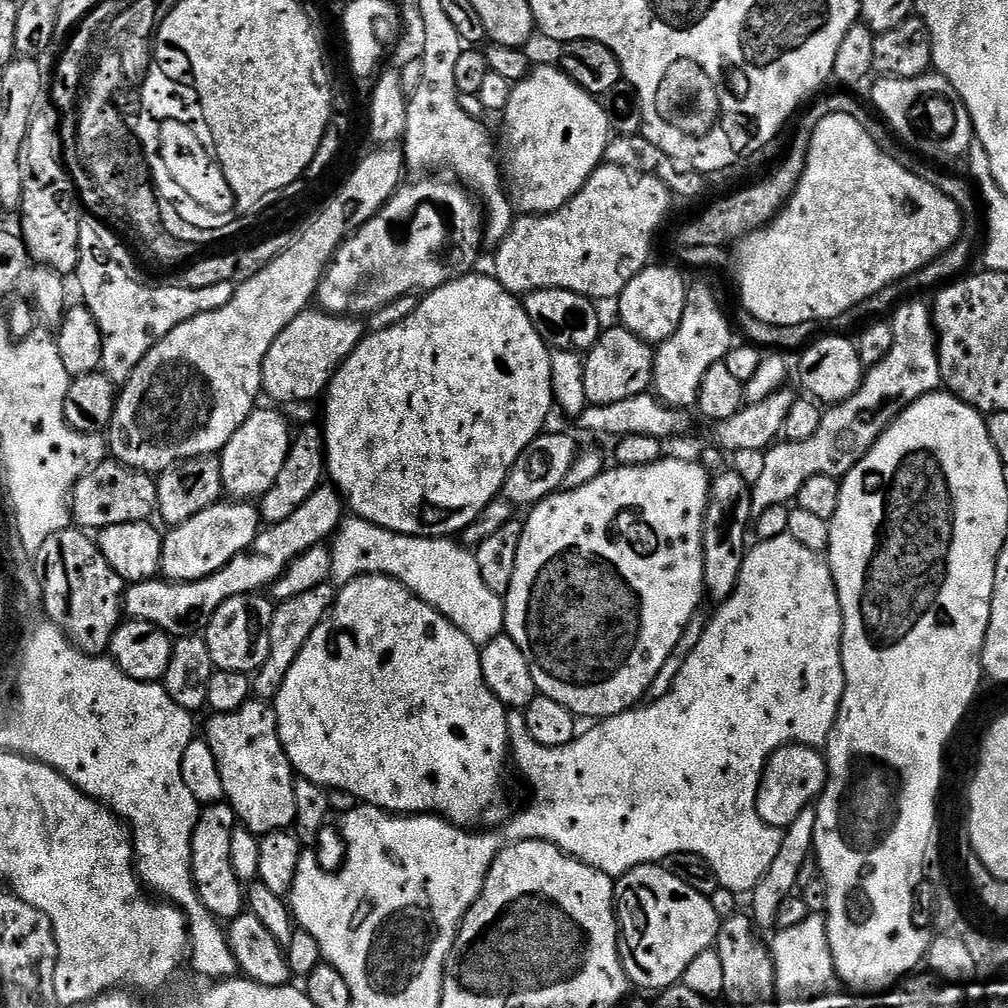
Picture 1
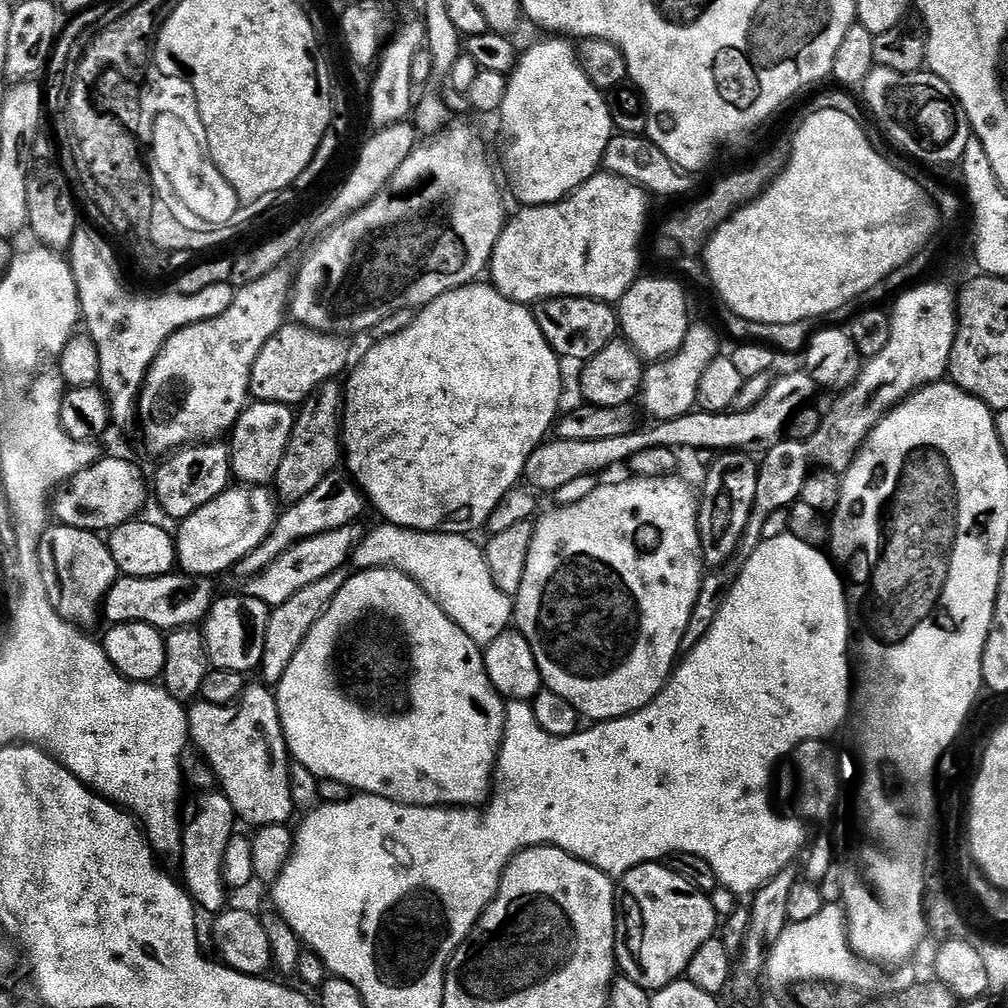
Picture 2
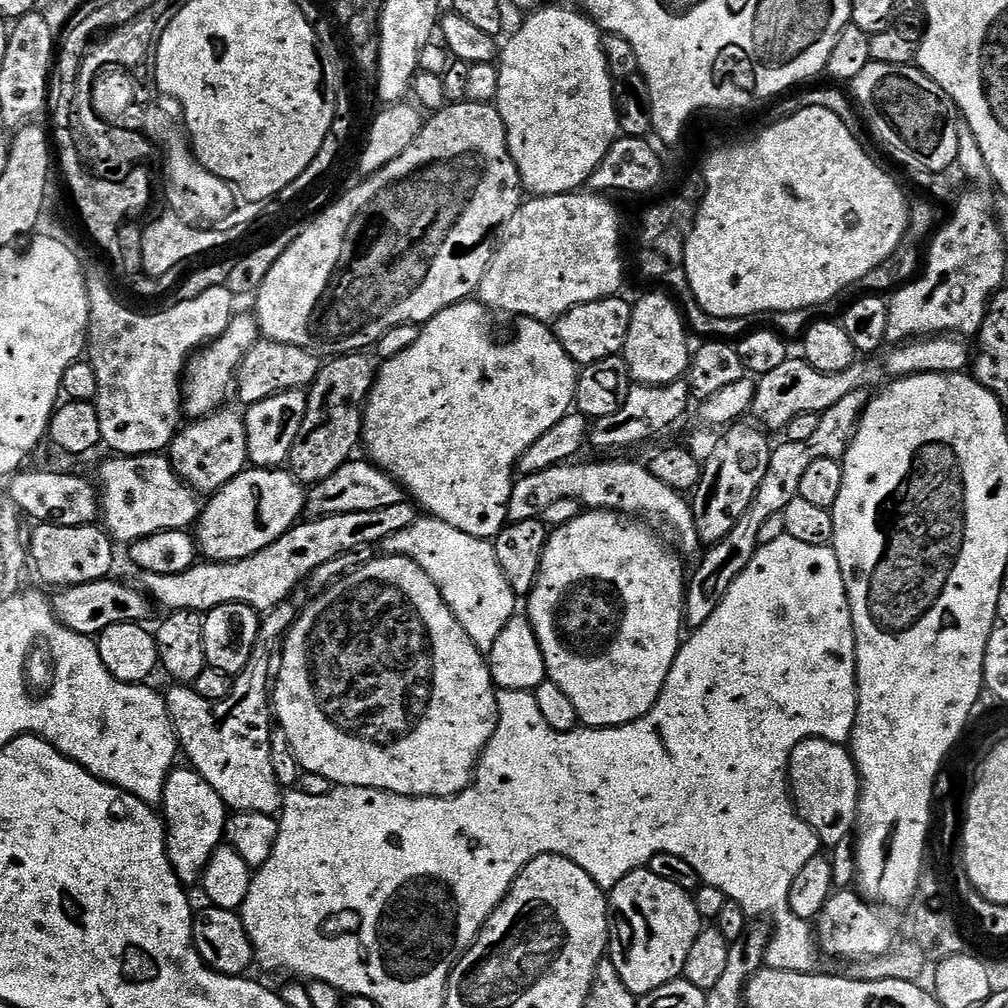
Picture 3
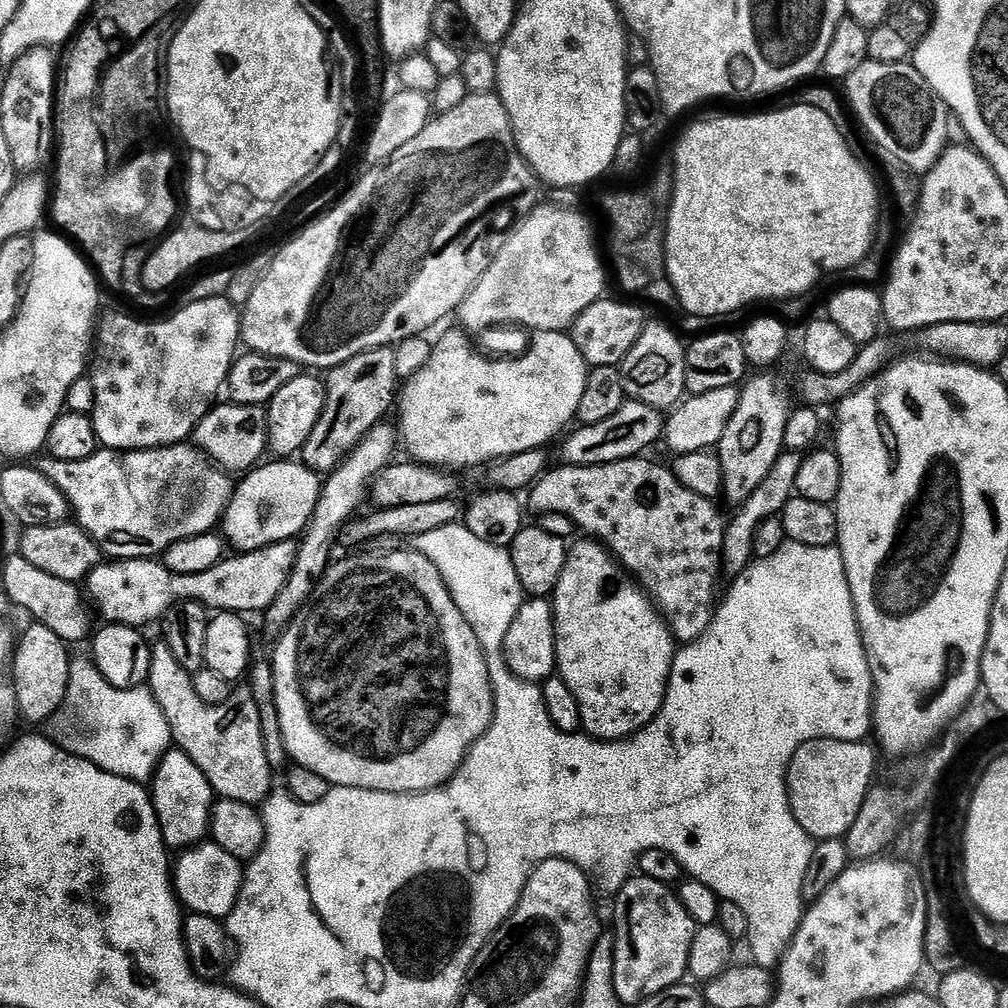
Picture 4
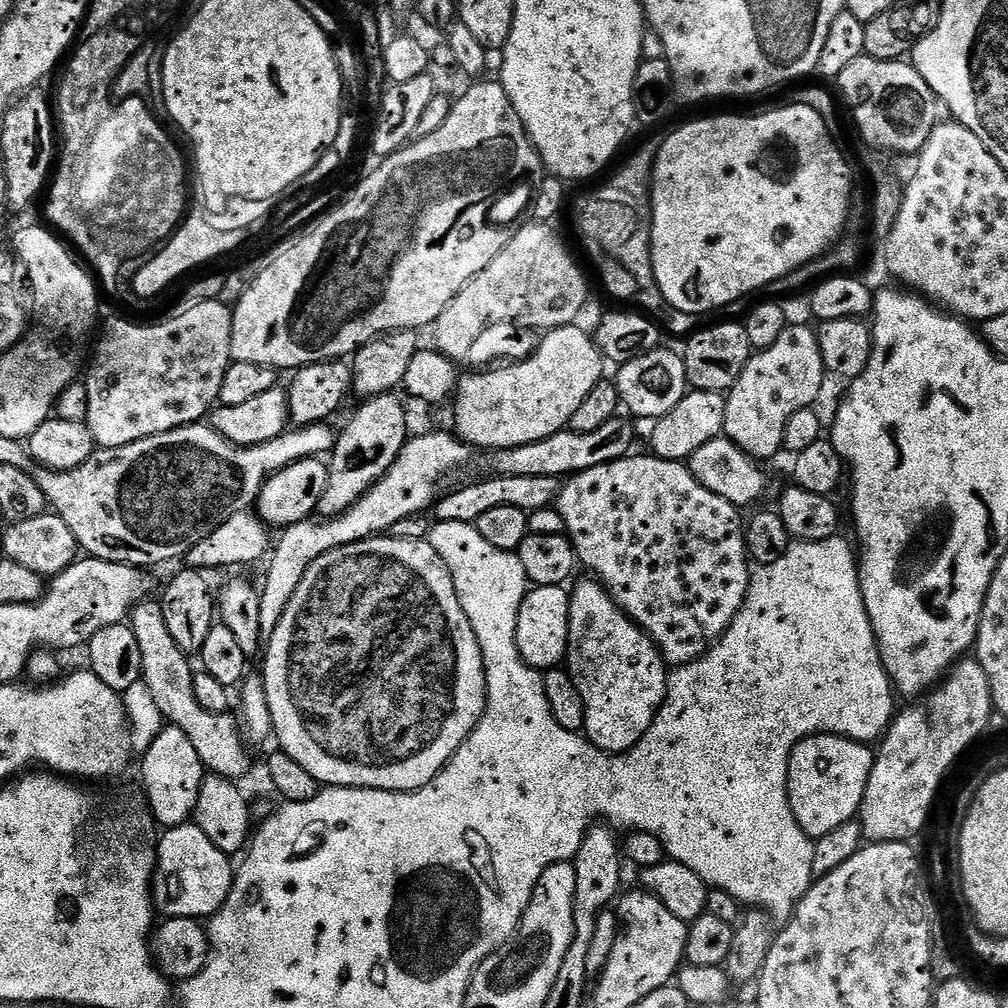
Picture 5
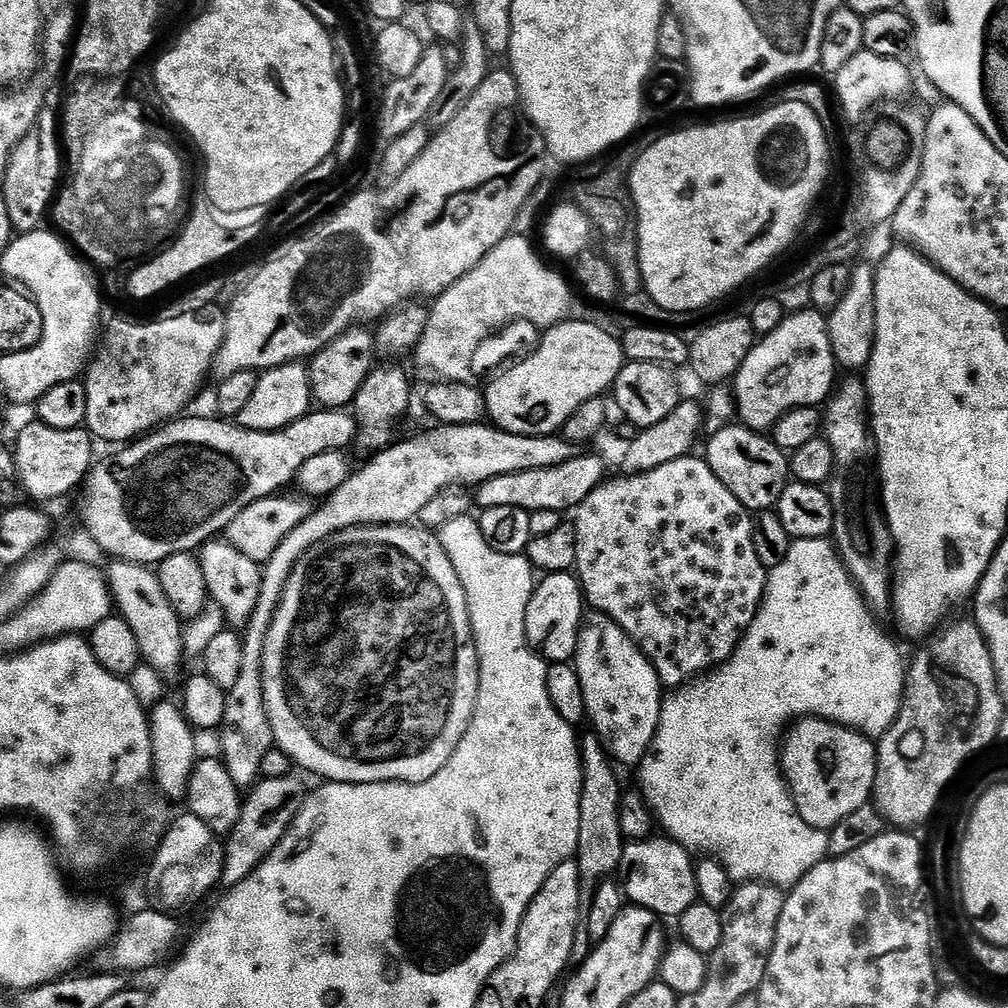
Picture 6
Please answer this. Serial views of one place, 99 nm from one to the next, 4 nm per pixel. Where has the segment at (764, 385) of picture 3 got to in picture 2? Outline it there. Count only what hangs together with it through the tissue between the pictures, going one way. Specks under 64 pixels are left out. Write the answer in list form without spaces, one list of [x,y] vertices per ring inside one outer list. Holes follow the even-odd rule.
[[[807,371],[788,372],[771,381],[765,396],[756,405],[740,411],[702,412],[693,410],[682,418],[649,423],[649,428],[637,427],[618,438],[602,438],[599,442],[566,442],[559,438],[545,442],[530,454],[523,475],[533,489],[544,492],[556,492],[575,480],[584,480],[587,476],[596,476],[615,464],[627,465],[630,458],[644,450],[654,447],[705,448],[711,454],[733,450],[767,450],[779,444],[793,416],[801,408],[813,403],[812,395],[818,392],[818,385]],[[640,428],[640,429],[639,429]],[[532,484],[533,485],[532,485]],[[541,488],[541,489],[540,489]]]

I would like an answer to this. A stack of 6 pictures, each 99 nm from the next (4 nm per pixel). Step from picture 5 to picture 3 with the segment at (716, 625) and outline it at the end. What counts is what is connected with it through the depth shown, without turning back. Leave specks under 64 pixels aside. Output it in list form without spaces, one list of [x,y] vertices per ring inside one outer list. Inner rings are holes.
[[[604,460],[601,464],[576,463],[580,462],[555,464],[546,470],[538,470],[538,474],[520,476],[512,485],[508,507],[509,521],[517,524],[534,520],[543,517],[543,512],[550,511],[552,504],[560,504],[563,500],[577,500],[584,504],[580,506],[588,510],[619,512],[632,518],[643,518],[648,522],[661,520],[666,527],[676,531],[676,540],[681,548],[679,551],[685,557],[695,557],[701,551],[702,545],[698,530],[694,526],[692,505],[686,499],[685,493],[674,491],[666,486],[666,482],[658,482],[658,478],[654,478],[654,474],[643,463],[631,464],[628,460]]]

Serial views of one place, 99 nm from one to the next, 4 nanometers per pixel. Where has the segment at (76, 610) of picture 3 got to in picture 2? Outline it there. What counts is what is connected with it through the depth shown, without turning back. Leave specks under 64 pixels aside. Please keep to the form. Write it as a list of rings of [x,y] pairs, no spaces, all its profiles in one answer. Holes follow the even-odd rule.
[[[169,574],[167,576],[155,576],[154,578],[134,578],[133,576],[121,575],[110,586],[110,590],[104,595],[102,601],[102,616],[108,619],[109,625],[133,624],[142,622],[161,630],[171,630],[174,628],[191,628],[199,625],[207,617],[209,608],[214,603],[212,588],[209,577],[190,576],[187,574]]]

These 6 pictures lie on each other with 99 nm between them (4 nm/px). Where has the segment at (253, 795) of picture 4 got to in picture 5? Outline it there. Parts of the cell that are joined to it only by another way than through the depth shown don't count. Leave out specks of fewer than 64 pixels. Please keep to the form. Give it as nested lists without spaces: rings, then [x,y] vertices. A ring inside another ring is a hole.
[[[145,598],[132,610],[130,626],[134,630],[134,638],[138,638],[138,647],[142,653],[142,682],[146,690],[154,698],[158,710],[164,715],[171,727],[182,730],[186,738],[198,750],[198,758],[211,775],[224,776],[227,780],[239,781],[240,776],[248,772],[249,745],[240,736],[240,725],[237,717],[228,712],[208,712],[198,706],[198,698],[194,698],[194,667],[189,653],[178,650],[174,637],[166,627],[164,605],[159,599]]]

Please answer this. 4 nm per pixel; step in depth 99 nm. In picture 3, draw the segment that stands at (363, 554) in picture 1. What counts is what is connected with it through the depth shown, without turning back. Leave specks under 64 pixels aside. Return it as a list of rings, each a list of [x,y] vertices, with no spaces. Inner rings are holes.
[[[417,518],[406,530],[390,534],[382,548],[389,556],[409,556],[430,574],[468,637],[475,640],[485,654],[494,646],[494,638],[502,634],[502,626],[517,615],[517,594],[506,580],[506,574],[502,574],[496,546],[491,540],[462,534],[462,530],[454,530],[454,526],[435,518]]]

